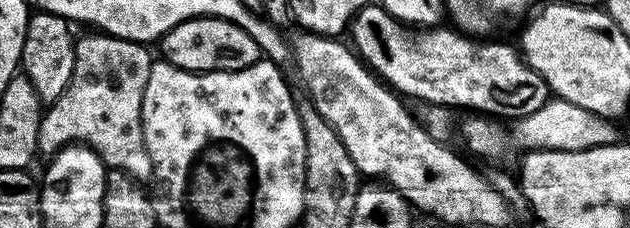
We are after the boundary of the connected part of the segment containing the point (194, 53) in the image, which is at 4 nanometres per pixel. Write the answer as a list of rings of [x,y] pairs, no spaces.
[[[199,16],[174,26],[162,41],[163,59],[187,72],[237,72],[262,58],[260,47],[238,26],[217,16]]]

